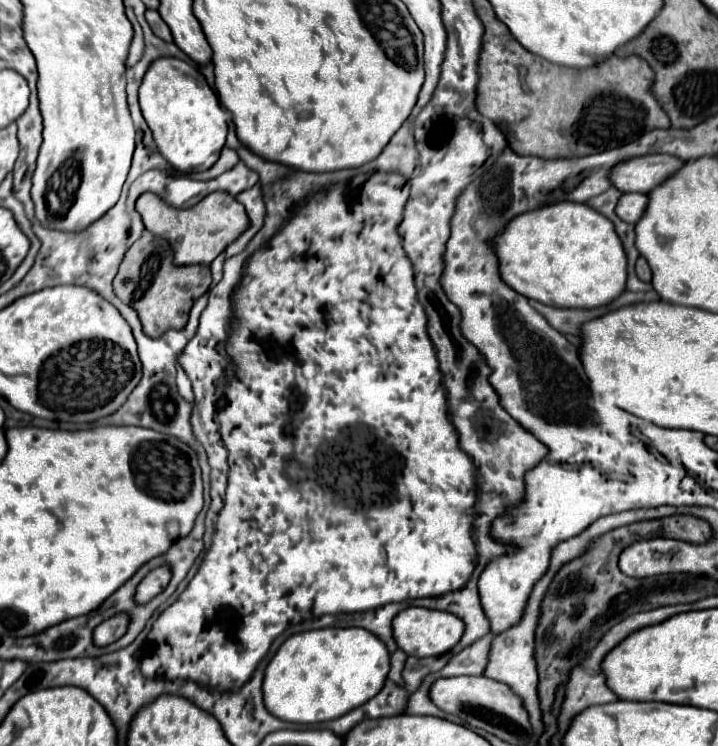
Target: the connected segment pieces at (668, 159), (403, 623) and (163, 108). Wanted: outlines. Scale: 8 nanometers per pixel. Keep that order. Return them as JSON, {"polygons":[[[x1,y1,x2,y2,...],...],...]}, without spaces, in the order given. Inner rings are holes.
{"polygons":[[[645,154,627,158,615,164,609,172,611,186,621,192,651,192,657,182,667,180,675,170,683,166,683,160,669,154]],[[405,608,401,610,393,622,393,638,397,642,397,646,409,654,409,656,435,656,435,654,443,654,449,652,451,646,455,646,455,642,459,642,461,634,463,634,463,622,459,622,459,618,455,618,453,614,447,612,439,612,439,610,429,610,429,608]],[[157,58,139,86,139,106,159,152,175,170,207,170,219,158,227,136,227,112,197,66,179,58]]]}

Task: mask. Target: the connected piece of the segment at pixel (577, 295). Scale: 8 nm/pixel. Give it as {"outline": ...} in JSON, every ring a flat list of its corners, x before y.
{"outline":[[567,200,523,212,517,218,511,218,503,232,491,240,491,244,495,246,495,256,499,260,501,280,525,298,533,298,541,304,557,308,595,308,611,302,625,290,627,258,623,244,611,222,587,204]]}

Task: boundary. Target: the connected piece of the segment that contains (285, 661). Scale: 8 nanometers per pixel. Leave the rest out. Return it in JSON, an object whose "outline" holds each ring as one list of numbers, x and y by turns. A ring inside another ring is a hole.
{"outline":[[319,628,289,636,265,668,265,708,285,722,317,724,341,718,371,700,385,684,389,652,363,628]]}

